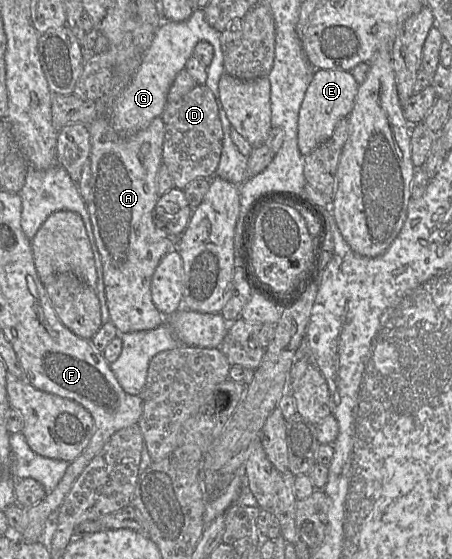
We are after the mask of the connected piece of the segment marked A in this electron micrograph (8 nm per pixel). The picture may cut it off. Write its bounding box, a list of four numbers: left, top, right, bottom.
[87,113,178,334]

